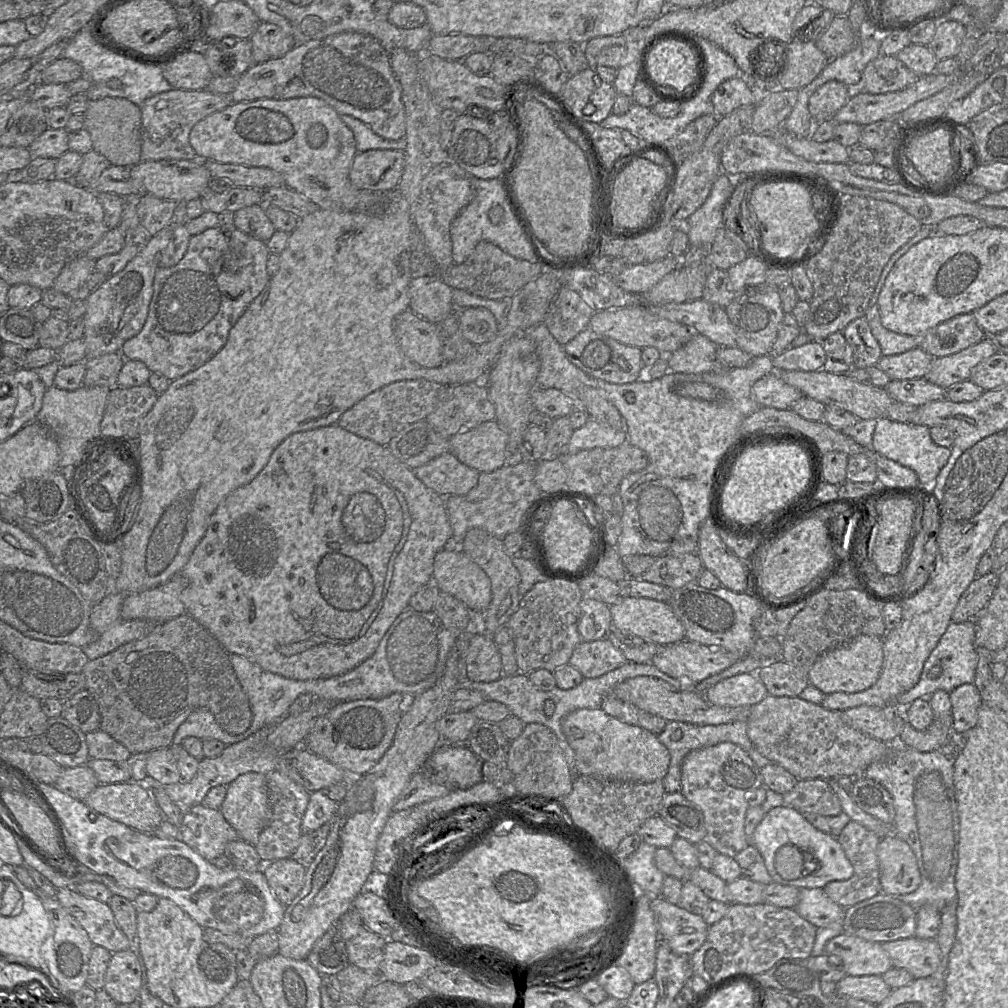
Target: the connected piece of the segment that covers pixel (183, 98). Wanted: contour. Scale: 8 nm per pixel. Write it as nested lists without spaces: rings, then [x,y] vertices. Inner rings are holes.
[[[172,89],[146,99],[140,106],[142,113],[142,151],[141,161],[159,160],[194,160],[197,154],[189,142],[193,126],[205,117],[225,109],[233,103],[230,94],[215,94],[206,89],[182,90]]]

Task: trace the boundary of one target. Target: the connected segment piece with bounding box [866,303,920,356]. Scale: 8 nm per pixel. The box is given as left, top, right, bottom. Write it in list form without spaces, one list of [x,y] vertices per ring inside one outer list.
[[[877,303],[876,309],[871,310],[870,308],[866,316],[871,332],[879,343],[882,356],[900,354],[919,345],[920,338],[896,333],[885,328],[880,320]]]

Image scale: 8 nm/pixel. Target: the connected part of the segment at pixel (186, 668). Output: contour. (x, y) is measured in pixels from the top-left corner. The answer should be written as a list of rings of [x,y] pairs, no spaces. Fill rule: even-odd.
[[[188,613],[156,625],[151,633],[141,639],[89,660],[81,674],[85,680],[85,689],[95,697],[99,706],[99,729],[125,746],[131,754],[150,753],[170,747],[178,727],[198,709],[210,711],[217,724],[233,735],[245,732],[252,723],[249,701],[237,680],[229,653]]]

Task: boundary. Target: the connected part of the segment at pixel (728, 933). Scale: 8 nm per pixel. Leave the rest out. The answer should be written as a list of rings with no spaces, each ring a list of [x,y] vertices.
[[[731,903],[727,914],[709,926],[705,942],[690,956],[693,974],[709,983],[733,973],[760,974],[782,959],[808,959],[817,930],[793,908]]]

